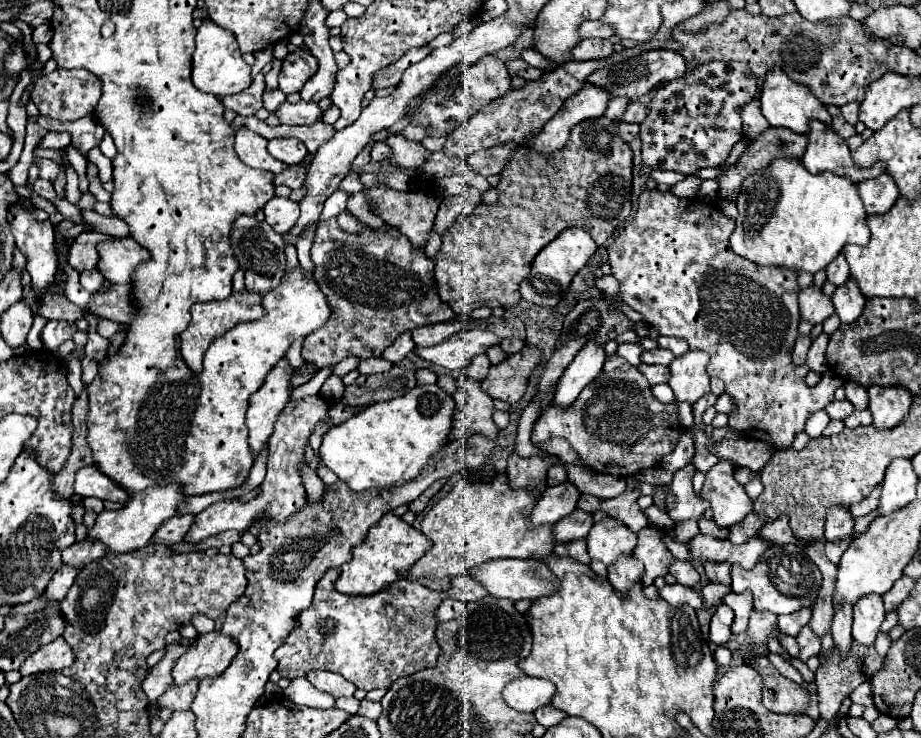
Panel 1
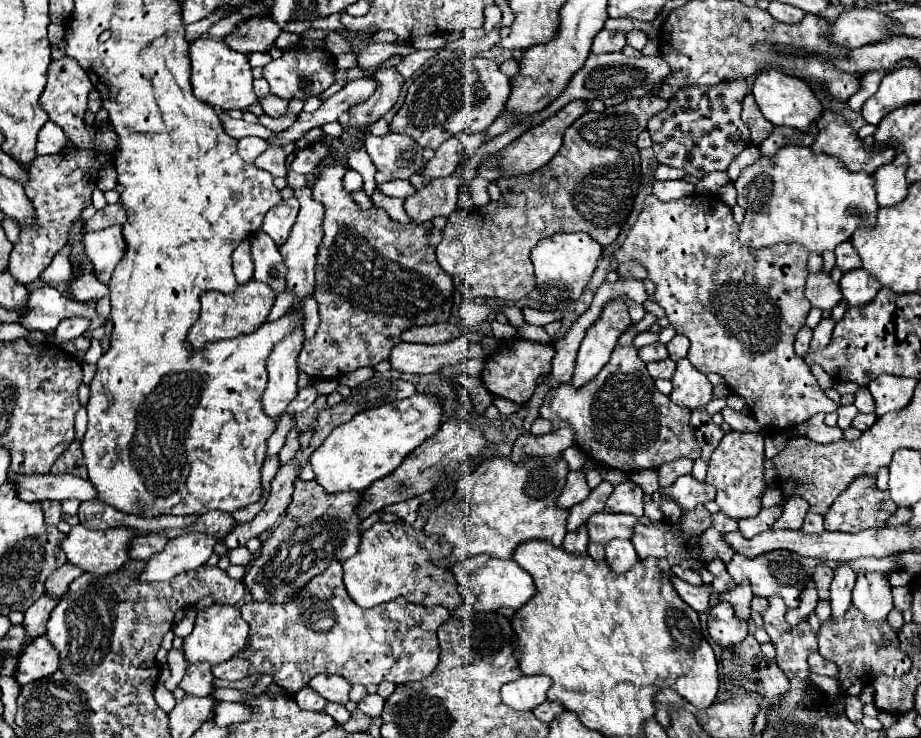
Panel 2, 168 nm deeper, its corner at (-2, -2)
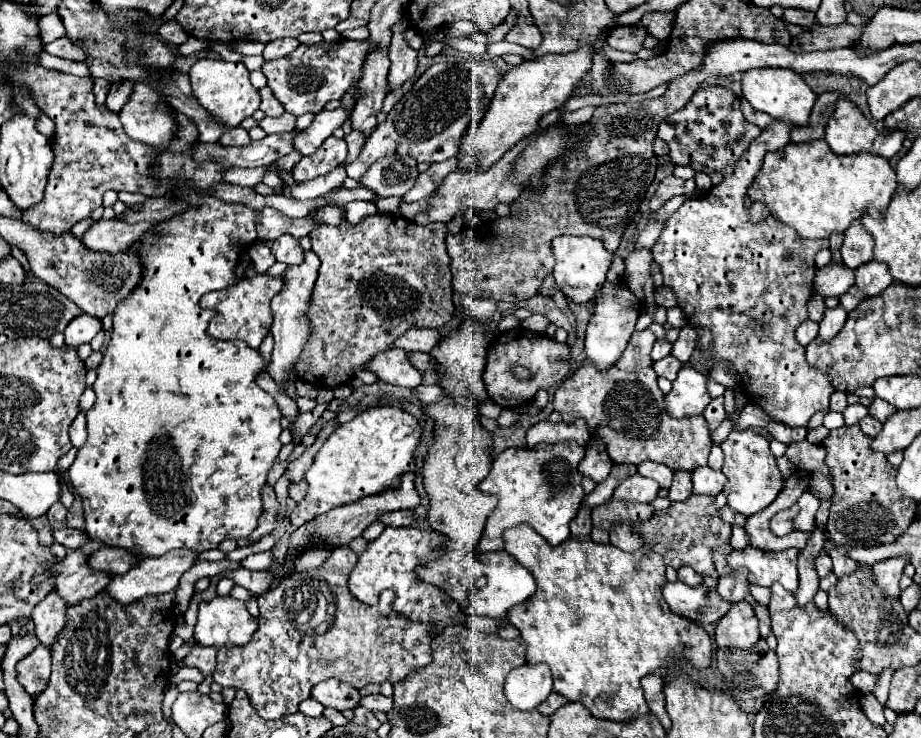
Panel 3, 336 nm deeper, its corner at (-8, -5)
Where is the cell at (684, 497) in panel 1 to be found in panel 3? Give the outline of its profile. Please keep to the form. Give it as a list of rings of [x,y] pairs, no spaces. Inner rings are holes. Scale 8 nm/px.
[[[698,467],[692,471],[692,493],[696,495],[718,495],[726,485],[726,475],[710,467]]]

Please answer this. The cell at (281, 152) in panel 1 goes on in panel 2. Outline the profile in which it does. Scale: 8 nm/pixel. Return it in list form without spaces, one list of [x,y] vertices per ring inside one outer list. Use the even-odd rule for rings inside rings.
[[[286,144],[286,146],[280,146],[280,148],[268,148],[266,152],[262,152],[258,158],[256,158],[256,166],[260,170],[266,170],[270,172],[272,176],[286,176],[286,158],[288,154],[292,154],[296,148],[294,144]]]

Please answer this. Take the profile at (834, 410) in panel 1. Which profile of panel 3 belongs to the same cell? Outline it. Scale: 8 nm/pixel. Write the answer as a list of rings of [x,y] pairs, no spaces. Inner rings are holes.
[[[848,405],[844,411],[844,421],[846,425],[856,425],[866,415],[868,415],[868,409],[864,405]]]

